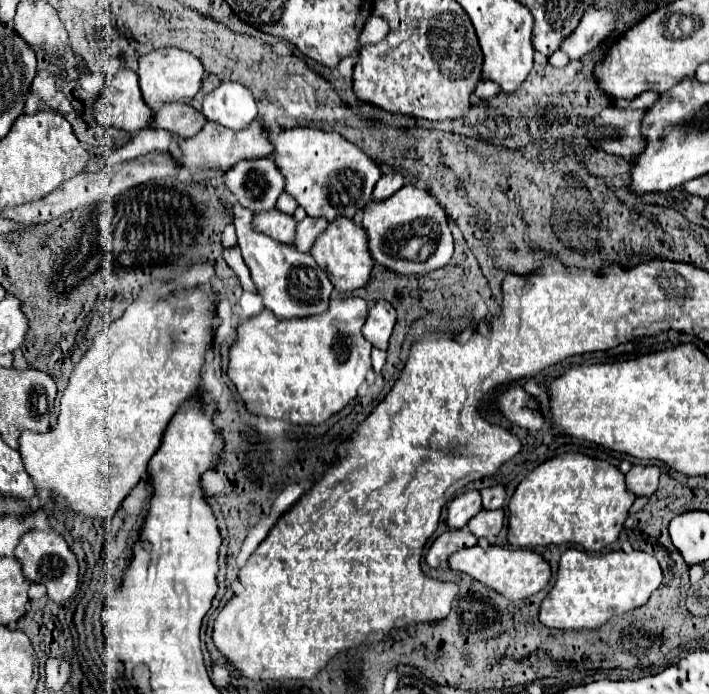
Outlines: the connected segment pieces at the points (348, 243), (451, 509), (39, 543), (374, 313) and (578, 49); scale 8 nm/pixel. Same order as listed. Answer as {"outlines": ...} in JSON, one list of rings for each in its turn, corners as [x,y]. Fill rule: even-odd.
{"outlines":[[[[350,218],[332,220],[328,228],[312,244],[310,254],[314,256],[316,264],[328,274],[334,288],[340,292],[354,292],[358,288],[364,288],[370,280],[372,258],[368,254],[368,236],[364,234],[364,228],[354,224]]],[[[468,490],[460,496],[456,496],[450,506],[448,506],[448,518],[446,524],[450,530],[460,530],[468,524],[468,520],[480,512],[480,492],[476,490]]],[[[30,530],[22,536],[20,544],[16,546],[16,560],[20,562],[26,580],[44,584],[46,596],[54,602],[64,602],[74,596],[78,588],[78,562],[72,550],[68,548],[62,534],[56,530]]],[[[378,302],[376,306],[370,308],[368,320],[362,328],[362,336],[378,350],[386,350],[394,324],[396,324],[396,310],[388,302]]],[[[588,8],[578,24],[578,28],[562,42],[562,52],[572,60],[582,58],[600,46],[616,28],[616,14],[612,10]]]]}

